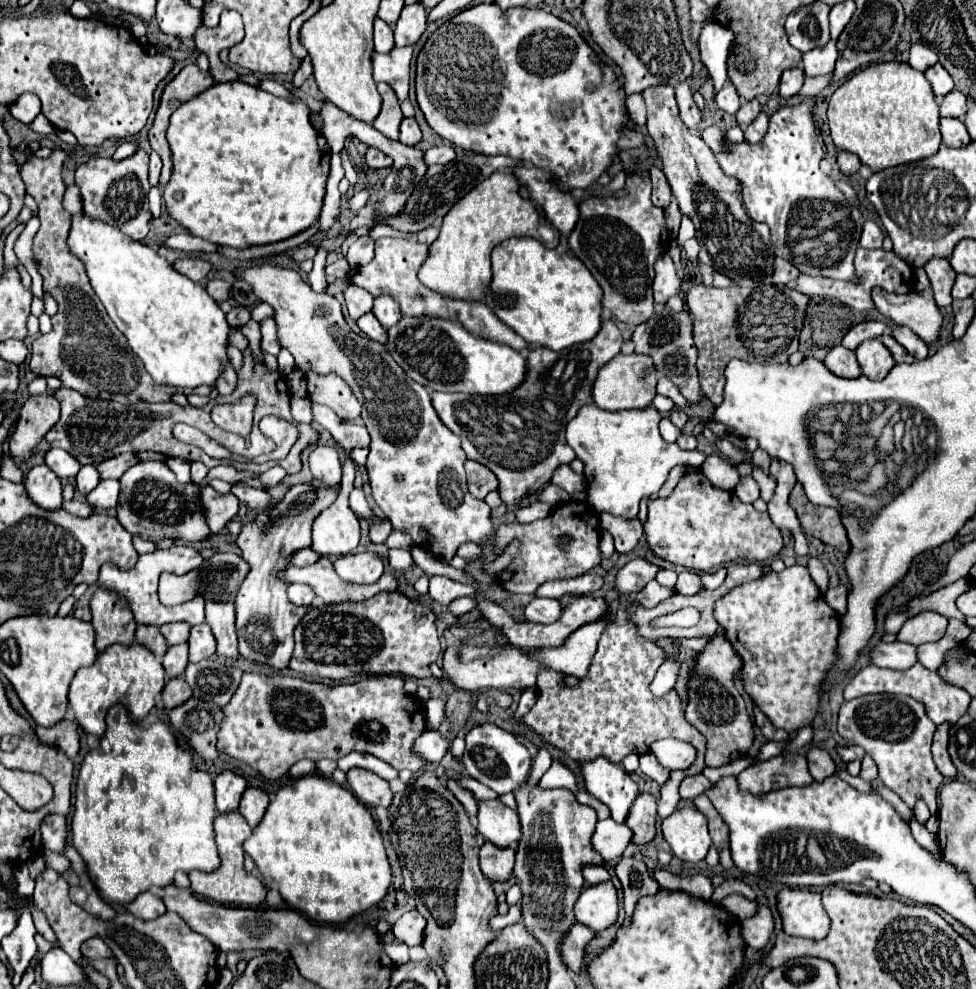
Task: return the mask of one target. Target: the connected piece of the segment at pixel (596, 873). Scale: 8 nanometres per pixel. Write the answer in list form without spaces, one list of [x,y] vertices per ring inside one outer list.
[[[586,865],[588,869],[584,869],[584,879],[586,879],[586,887],[590,885],[598,885],[598,883],[606,883],[610,881],[610,873],[606,871],[606,867],[594,867],[594,865]]]

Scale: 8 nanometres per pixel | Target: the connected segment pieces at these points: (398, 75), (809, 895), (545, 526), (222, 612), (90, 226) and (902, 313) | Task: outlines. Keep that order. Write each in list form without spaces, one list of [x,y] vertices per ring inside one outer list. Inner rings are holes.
[[[394,47],[390,53],[372,53],[374,81],[388,83],[400,101],[408,97],[410,87],[410,61],[412,47]]]
[[[786,887],[778,893],[776,907],[786,935],[810,939],[824,939],[828,935],[830,919],[822,907],[818,891]]]
[[[566,501],[562,505],[556,505],[552,513],[546,519],[520,525],[520,523],[502,523],[496,529],[496,539],[492,543],[492,553],[500,557],[504,549],[512,541],[520,541],[518,553],[512,557],[510,565],[496,577],[496,583],[510,591],[510,593],[520,593],[520,595],[534,595],[536,589],[546,583],[546,581],[556,581],[556,579],[574,579],[578,575],[588,573],[592,567],[600,563],[600,533],[598,533],[598,513],[590,509],[586,501]],[[558,529],[568,529],[568,547],[560,547],[560,531]]]
[[[206,601],[206,623],[212,627],[212,633],[218,641],[218,655],[224,657],[240,657],[238,653],[238,639],[236,639],[236,627],[234,627],[234,603],[226,601]]]
[[[82,211],[72,215],[72,227],[66,243],[70,247],[70,253],[74,253],[74,257],[78,257],[84,263],[92,289],[100,297],[114,325],[126,335],[128,345],[142,359],[146,371],[152,375],[156,383],[172,385],[176,389],[216,385],[216,379],[220,377],[224,365],[228,363],[226,347],[230,325],[226,323],[224,311],[200,283],[194,283],[186,275],[178,273],[172,267],[172,263],[160,257],[146,243],[132,241],[118,229],[106,225],[104,221],[86,217]]]
[[[878,287],[872,293],[876,309],[882,315],[890,317],[896,325],[910,327],[926,345],[938,341],[938,333],[942,327],[942,313],[932,297],[920,293],[892,295]]]

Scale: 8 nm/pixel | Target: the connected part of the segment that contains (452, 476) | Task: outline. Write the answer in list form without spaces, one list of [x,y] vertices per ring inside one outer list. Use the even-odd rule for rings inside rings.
[[[262,265],[252,267],[246,271],[240,271],[238,277],[252,285],[254,293],[266,301],[274,309],[274,321],[276,321],[276,339],[280,347],[288,349],[296,361],[296,367],[300,371],[314,371],[318,375],[326,373],[338,373],[342,377],[354,397],[366,407],[362,409],[362,419],[366,423],[366,429],[370,433],[370,455],[366,461],[368,481],[372,487],[372,497],[376,505],[382,509],[382,513],[388,517],[394,529],[404,529],[412,535],[416,545],[430,551],[434,557],[442,561],[450,561],[456,555],[456,549],[466,543],[474,541],[478,545],[484,545],[492,539],[494,527],[490,521],[490,507],[474,499],[466,487],[466,473],[464,473],[464,461],[466,455],[460,447],[460,437],[454,435],[436,415],[430,393],[424,389],[424,385],[416,383],[414,379],[406,377],[406,373],[400,369],[400,365],[390,357],[386,347],[382,343],[370,341],[366,337],[360,337],[352,333],[352,329],[346,325],[344,315],[340,311],[340,303],[330,295],[318,295],[310,289],[310,285],[300,277],[300,273],[292,267],[276,267],[276,265]]]

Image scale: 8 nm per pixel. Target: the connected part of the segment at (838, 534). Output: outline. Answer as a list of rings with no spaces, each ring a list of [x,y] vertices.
[[[802,483],[794,485],[790,493],[790,505],[794,507],[806,535],[812,535],[822,543],[836,547],[844,555],[850,551],[850,543],[846,537],[846,529],[840,521],[840,513],[830,507],[812,505],[802,489]]]

